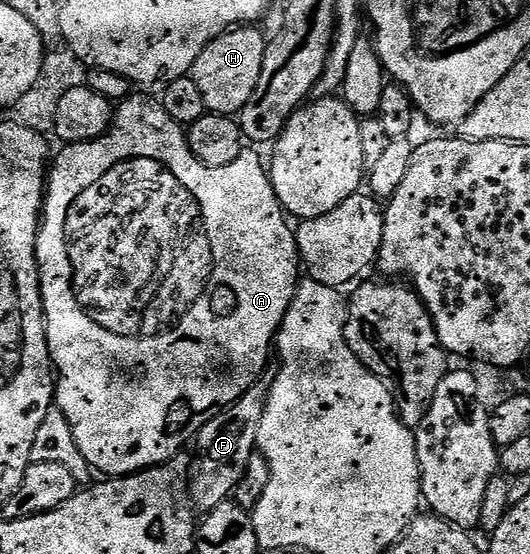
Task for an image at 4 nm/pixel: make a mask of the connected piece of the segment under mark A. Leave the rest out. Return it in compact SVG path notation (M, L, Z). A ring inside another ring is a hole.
M138 92L132 93L130 96L122 99L118 103L117 109L121 111L121 124L125 130L119 130L117 128L111 128L106 134L102 134L99 138L90 138L88 142L73 142L62 147L63 151L54 155L53 161L49 166L49 177L47 179L47 193L44 197L43 204L55 204L55 218L53 218L53 210L43 210L41 215L41 225L39 227L39 239L37 240L37 248L35 249L35 255L39 261L39 287L43 289L43 316L47 320L47 343L49 344L49 352L51 353L51 360L53 363L53 369L57 375L57 389L55 391L55 402L57 408L62 411L65 417L69 420L69 424L73 428L73 436L77 440L77 448L81 452L81 456L85 456L88 466L91 467L92 471L101 473L103 476L122 476L124 474L137 474L141 470L150 470L152 466L161 466L163 463L170 460L170 458L176 457L180 453L179 450L187 441L194 439L198 435L199 429L205 425L210 418L216 414L219 410L224 410L229 404L236 402L243 393L247 391L258 378L264 377L265 371L263 370L267 366L267 357L272 357L273 343L276 341L281 324L285 320L285 312L289 312L289 304L293 304L293 296L297 292L301 281L301 259L299 256L299 245L295 239L295 230L293 229L292 223L289 221L289 215L284 210L283 205L279 202L277 192L273 188L271 183L271 176L268 167L258 158L257 155L251 154L251 152L245 152L237 160L233 160L233 164L225 164L224 166L207 166L201 162L196 154L191 151L189 144L187 143L187 131L182 125L179 124L157 124L157 100L154 97L146 98L143 94ZM119 132L129 132L133 138L129 144L119 144L119 146L103 146L111 140L111 134L119 134ZM117 160L121 160L121 166L127 166L127 170L131 168L133 174L121 174L121 184L123 186L135 186L133 190L125 190L125 194L117 196L117 202L115 204L109 204L109 208L95 208L89 206L87 202L83 204L83 190L89 192L87 186L91 186L93 182L97 182L105 170L109 172L111 168L115 168ZM85 174L85 182L81 180L81 186L73 186L73 182L77 182L81 176Z

